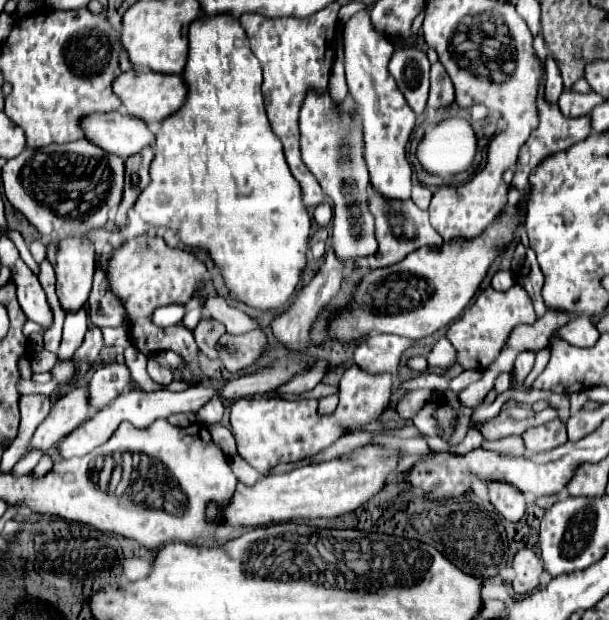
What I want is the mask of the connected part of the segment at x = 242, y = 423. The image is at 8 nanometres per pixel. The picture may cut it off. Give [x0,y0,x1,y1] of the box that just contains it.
[231,365,391,475]

